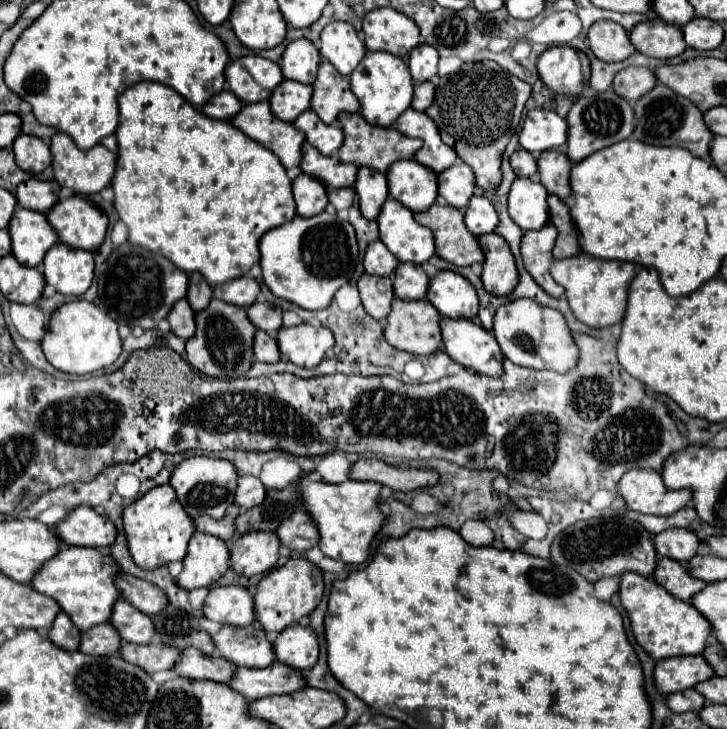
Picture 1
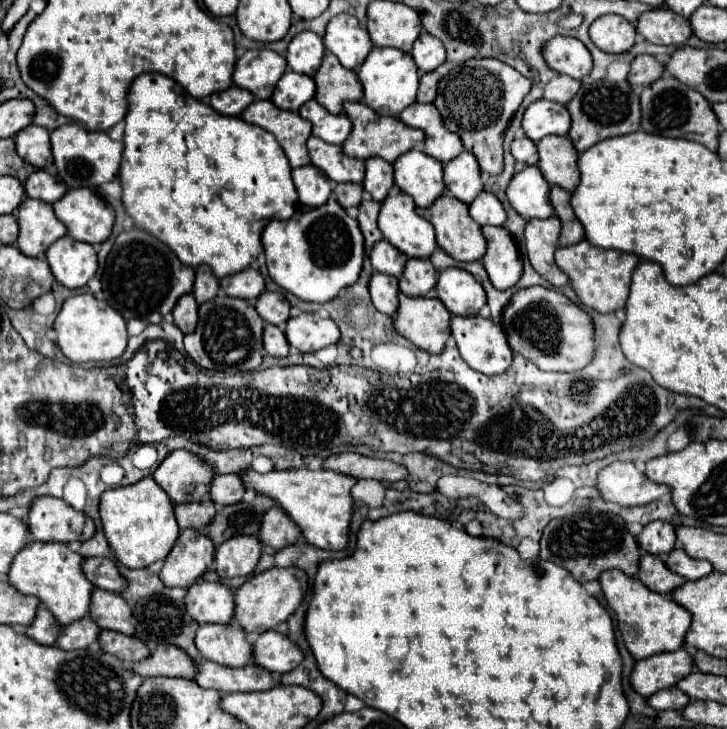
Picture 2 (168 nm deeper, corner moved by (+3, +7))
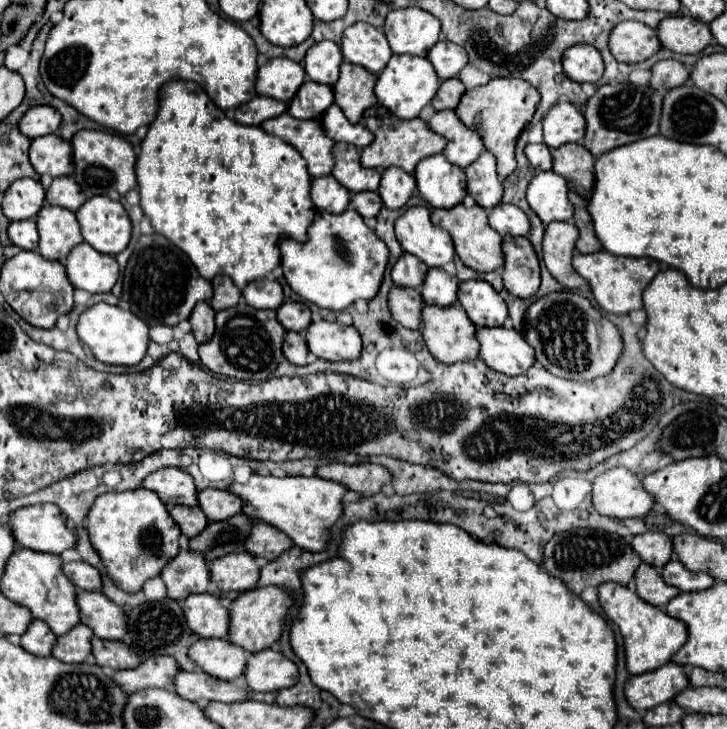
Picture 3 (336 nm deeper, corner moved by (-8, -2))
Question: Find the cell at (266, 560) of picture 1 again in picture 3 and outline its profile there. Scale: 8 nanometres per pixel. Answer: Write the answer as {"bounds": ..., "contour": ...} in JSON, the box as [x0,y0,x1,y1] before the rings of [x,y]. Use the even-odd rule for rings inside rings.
{"bounds":[211,552,259,592],"contour":[[[237,552],[231,556],[223,556],[219,560],[211,562],[211,580],[217,582],[221,592],[245,592],[245,590],[253,590],[259,582],[259,566],[257,566],[257,558],[249,552]]]}

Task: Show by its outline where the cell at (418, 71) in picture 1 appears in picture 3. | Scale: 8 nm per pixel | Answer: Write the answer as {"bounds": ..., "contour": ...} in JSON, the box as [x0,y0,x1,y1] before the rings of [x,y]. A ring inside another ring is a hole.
{"bounds":[427,42,467,80],"contour":[[[437,42],[427,54],[427,58],[433,64],[439,80],[455,78],[467,64],[467,54],[463,52],[463,48],[451,42]]]}

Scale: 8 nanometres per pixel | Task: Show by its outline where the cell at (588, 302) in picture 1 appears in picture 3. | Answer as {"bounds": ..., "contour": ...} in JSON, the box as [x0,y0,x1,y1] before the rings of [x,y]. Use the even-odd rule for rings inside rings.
{"bounds":[573,250,661,314],"contour":[[[599,250],[593,254],[575,254],[573,268],[577,270],[579,276],[583,276],[589,282],[591,292],[601,310],[609,314],[629,314],[633,310],[643,308],[641,294],[645,286],[653,280],[653,276],[659,272],[661,264],[651,258],[625,258],[625,256],[621,258],[609,254],[607,250]]]}

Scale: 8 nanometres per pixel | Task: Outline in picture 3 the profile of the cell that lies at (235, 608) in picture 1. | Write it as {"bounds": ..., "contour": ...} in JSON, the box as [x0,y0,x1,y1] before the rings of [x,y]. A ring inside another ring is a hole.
{"bounds":[183,592,229,638],"contour":[[[203,592],[191,594],[183,600],[187,624],[201,638],[227,638],[229,636],[229,608],[225,608],[219,596]]]}

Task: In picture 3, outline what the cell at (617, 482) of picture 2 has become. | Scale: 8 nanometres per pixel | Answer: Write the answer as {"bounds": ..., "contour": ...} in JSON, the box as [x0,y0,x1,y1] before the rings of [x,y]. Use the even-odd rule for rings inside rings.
{"bounds":[593,468,655,518],"contour":[[[611,468],[593,482],[593,506],[603,516],[643,518],[653,510],[655,498],[643,488],[635,472]]]}

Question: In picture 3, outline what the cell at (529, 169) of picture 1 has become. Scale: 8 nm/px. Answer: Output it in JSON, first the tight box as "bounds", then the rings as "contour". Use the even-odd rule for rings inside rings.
{"bounds":[525,144,551,170],"contour":[[[527,144],[525,146],[525,156],[531,162],[531,166],[539,170],[551,170],[551,150],[545,144]]]}

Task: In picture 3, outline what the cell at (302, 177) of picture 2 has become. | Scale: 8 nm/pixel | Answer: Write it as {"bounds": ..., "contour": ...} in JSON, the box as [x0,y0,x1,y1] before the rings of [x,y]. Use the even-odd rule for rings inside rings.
{"bounds":[311,176,349,214],"contour":[[[321,176],[311,180],[311,200],[319,210],[339,214],[349,204],[349,192],[333,176]]]}

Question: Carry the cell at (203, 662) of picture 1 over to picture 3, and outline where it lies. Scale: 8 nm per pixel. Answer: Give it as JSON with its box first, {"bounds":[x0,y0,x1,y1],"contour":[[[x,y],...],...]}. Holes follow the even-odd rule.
{"bounds":[115,656,179,692],"contour":[[[155,656],[147,658],[133,670],[115,672],[115,682],[127,688],[127,692],[145,690],[145,688],[171,688],[175,674],[179,672],[179,664],[173,656]]]}

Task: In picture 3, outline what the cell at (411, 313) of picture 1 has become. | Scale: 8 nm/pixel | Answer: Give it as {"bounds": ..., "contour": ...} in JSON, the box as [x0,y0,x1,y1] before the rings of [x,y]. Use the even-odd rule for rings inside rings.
{"bounds":[421,304,479,364],"contour":[[[453,304],[453,306],[423,306],[421,312],[421,334],[423,340],[429,348],[429,352],[443,364],[455,364],[461,360],[473,360],[479,354],[479,342],[475,340],[475,326],[471,324],[471,320],[467,320],[467,314],[463,312],[461,306]]]}

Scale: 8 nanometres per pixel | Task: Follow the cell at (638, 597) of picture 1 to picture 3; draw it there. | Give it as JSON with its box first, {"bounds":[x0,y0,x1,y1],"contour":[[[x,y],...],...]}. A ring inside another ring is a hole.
{"bounds":[599,582,687,674],"contour":[[[607,582],[599,586],[599,602],[607,614],[609,620],[613,620],[623,638],[625,638],[625,654],[627,654],[627,670],[631,674],[643,674],[651,672],[663,664],[667,664],[675,652],[683,648],[687,642],[687,628],[681,620],[669,616],[665,610],[655,608],[647,604],[645,600],[639,600],[639,596],[623,584]]]}

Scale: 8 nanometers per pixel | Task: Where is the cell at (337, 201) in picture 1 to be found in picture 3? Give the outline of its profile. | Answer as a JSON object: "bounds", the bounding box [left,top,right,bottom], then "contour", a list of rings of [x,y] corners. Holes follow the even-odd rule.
{"bounds":[351,192,383,218],"contour":[[[357,192],[351,196],[351,206],[363,216],[363,218],[371,218],[377,216],[383,202],[379,200],[377,192]]]}

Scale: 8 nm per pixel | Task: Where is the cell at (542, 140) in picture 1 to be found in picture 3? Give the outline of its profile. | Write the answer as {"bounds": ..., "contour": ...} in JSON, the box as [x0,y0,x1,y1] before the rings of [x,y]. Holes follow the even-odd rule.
{"bounds":[543,102,585,148],"contour":[[[559,102],[543,118],[543,138],[549,148],[579,142],[585,134],[585,118],[571,102]]]}

